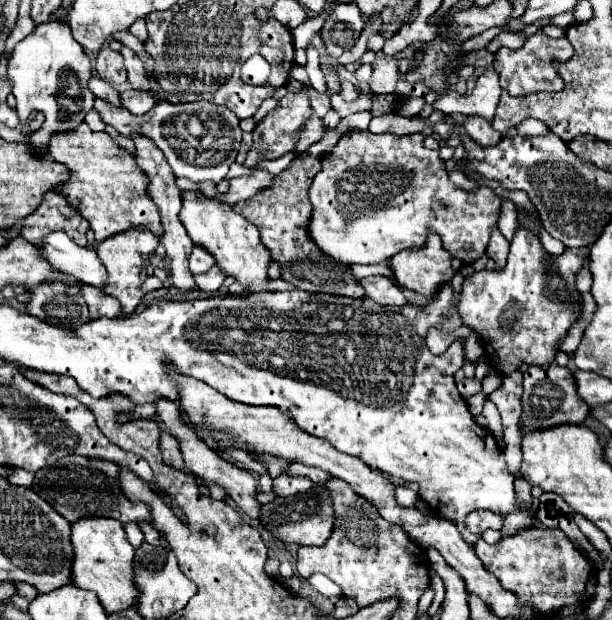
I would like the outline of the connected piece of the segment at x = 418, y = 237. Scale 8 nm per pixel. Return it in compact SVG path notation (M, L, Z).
M353 131L351 135L341 137L333 151L321 159L323 167L315 175L309 189L313 211L307 227L309 237L313 243L317 243L321 253L343 265L381 263L401 249L421 247L425 243L427 229L433 229L441 237L443 249L449 251L451 257L463 263L473 263L483 255L489 241L489 229L499 217L499 197L485 185L481 185L475 193L457 189L449 181L439 153L425 149L423 139L423 133L399 137L391 133L373 135L371 131Z

